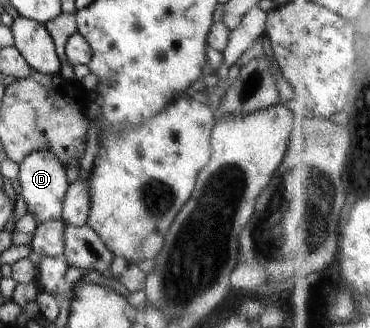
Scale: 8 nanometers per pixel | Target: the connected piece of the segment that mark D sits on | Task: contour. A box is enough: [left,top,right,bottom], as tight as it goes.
[17,150,69,225]

